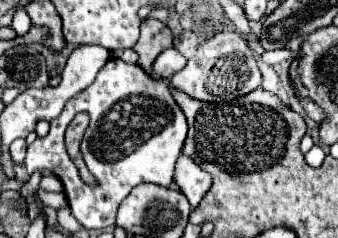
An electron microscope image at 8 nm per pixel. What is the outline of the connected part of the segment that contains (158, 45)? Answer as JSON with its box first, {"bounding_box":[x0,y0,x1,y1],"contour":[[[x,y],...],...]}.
{"bounding_box":[132,19,174,79],"contour":[[[156,19],[142,21],[140,39],[132,49],[138,53],[138,67],[142,67],[144,73],[150,75],[152,79],[160,79],[156,77],[156,73],[152,73],[152,63],[164,49],[172,47],[172,41],[174,41],[174,35],[162,21],[156,21]]]}

